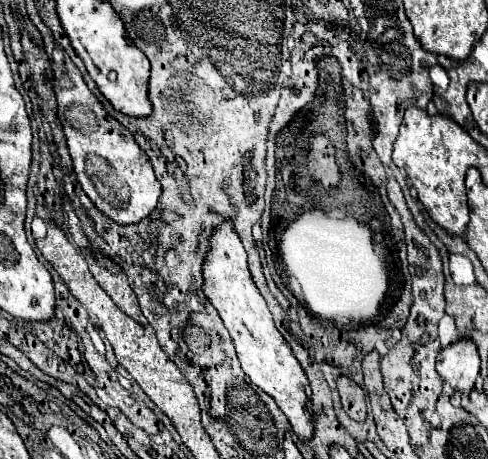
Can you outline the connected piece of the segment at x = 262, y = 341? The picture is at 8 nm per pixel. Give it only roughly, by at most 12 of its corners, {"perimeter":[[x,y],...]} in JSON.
{"perimeter":[[228,222],[210,238],[204,294],[244,374],[292,432],[314,436],[312,390],[276,330]]}

